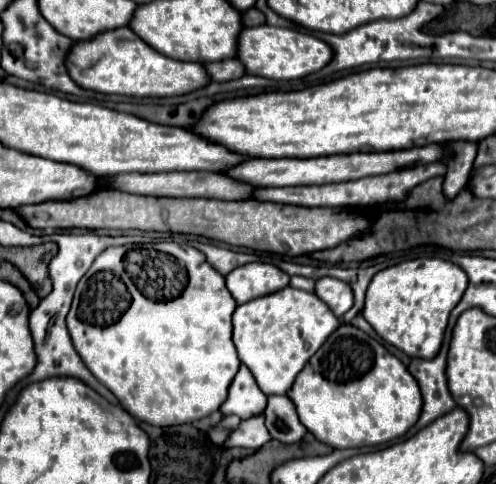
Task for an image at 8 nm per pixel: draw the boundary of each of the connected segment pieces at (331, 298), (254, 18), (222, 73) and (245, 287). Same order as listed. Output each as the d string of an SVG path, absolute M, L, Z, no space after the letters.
M322 277L316 281L316 295L332 309L332 313L342 319L344 313L354 305L352 289L334 277Z
M248 9L242 13L242 25L244 27L254 27L254 25L260 25L264 23L264 15L258 11L258 9Z
M224 59L224 61L214 61L214 63L206 63L204 65L208 77L212 81L230 81L230 79L238 79L244 75L244 67L238 59Z
M248 263L226 275L226 287L238 305L280 291L288 287L288 281L290 275L270 263Z

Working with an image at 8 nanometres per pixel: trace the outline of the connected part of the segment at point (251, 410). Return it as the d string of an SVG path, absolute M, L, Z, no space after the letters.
M240 365L240 371L236 373L228 397L220 407L220 413L224 415L238 415L242 421L248 417L256 417L256 413L264 413L266 395L256 385L252 373L246 365Z

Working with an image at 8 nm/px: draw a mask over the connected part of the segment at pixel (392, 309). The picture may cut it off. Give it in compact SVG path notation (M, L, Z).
M432 257L404 261L376 273L370 281L362 315L396 349L410 357L432 359L442 345L450 311L458 305L466 287L468 277L452 261Z

